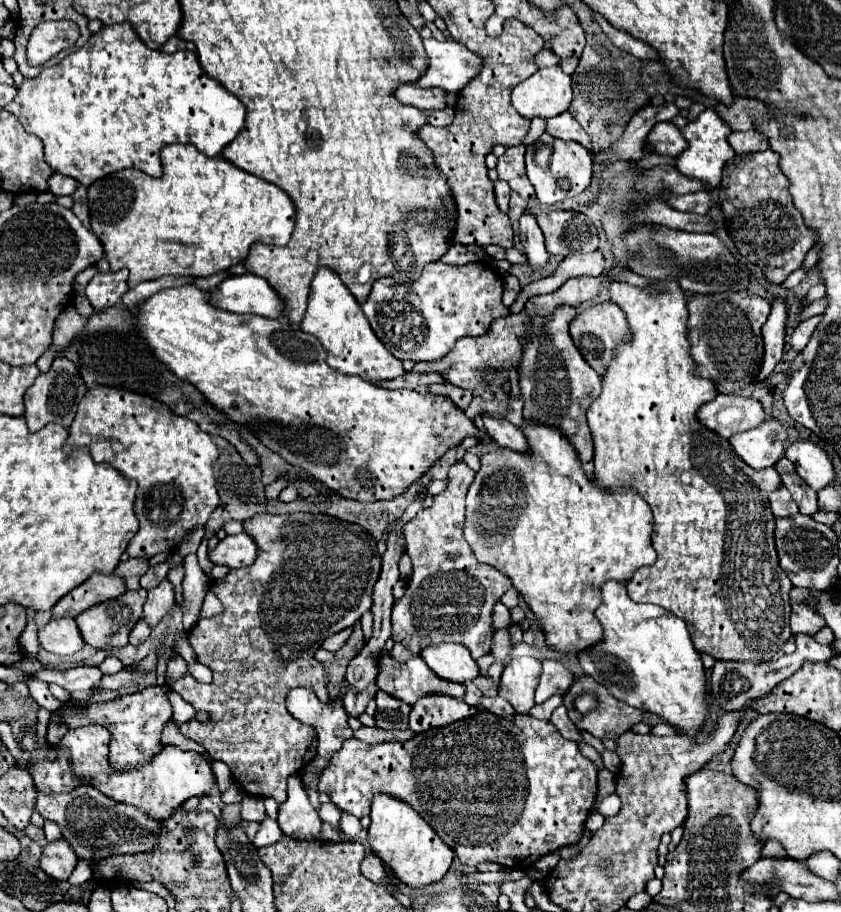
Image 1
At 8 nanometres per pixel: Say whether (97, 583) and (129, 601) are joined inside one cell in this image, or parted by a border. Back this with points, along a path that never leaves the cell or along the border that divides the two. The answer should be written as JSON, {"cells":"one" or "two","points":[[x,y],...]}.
{"cells":"two","points":[[76,619],[87,609],[93,608],[102,602],[112,600],[112,598],[117,598],[120,594],[127,592],[127,590]]}

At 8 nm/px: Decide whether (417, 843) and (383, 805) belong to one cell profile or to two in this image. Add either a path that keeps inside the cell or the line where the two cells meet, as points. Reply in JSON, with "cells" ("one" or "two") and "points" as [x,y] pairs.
{"cells":"one","points":[[395,830]]}

